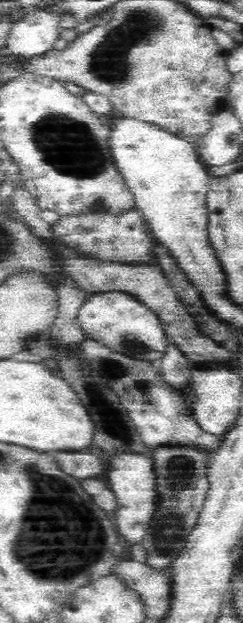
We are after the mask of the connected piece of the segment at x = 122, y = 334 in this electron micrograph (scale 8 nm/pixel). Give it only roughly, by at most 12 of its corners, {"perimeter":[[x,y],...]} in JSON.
{"perimeter":[[91,293],[77,319],[87,340],[158,363],[168,340],[129,293]]}

